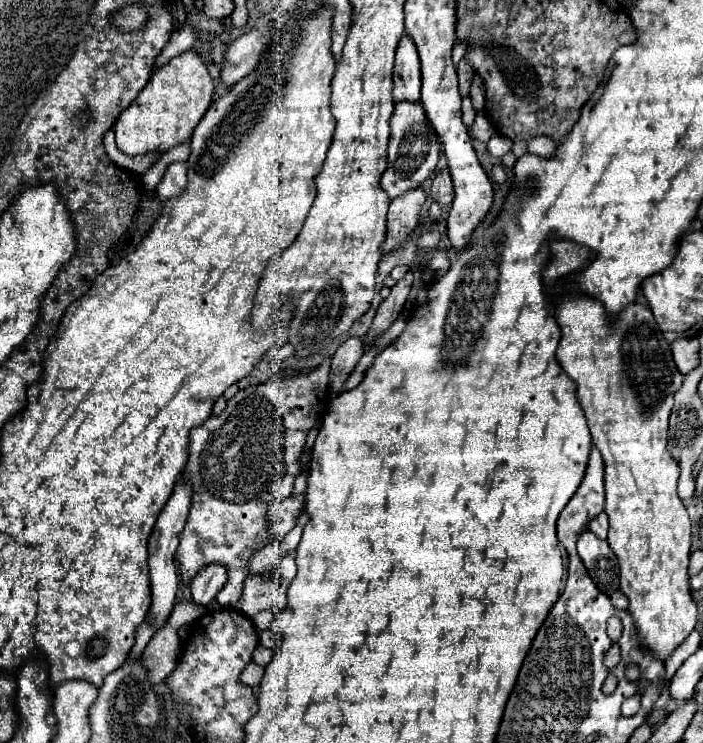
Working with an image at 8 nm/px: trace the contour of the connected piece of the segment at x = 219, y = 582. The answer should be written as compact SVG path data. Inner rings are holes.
M211 564L211 566L203 568L191 582L193 602L207 608L207 604L211 604L215 600L217 590L225 584L225 578L227 578L227 570L219 564Z

